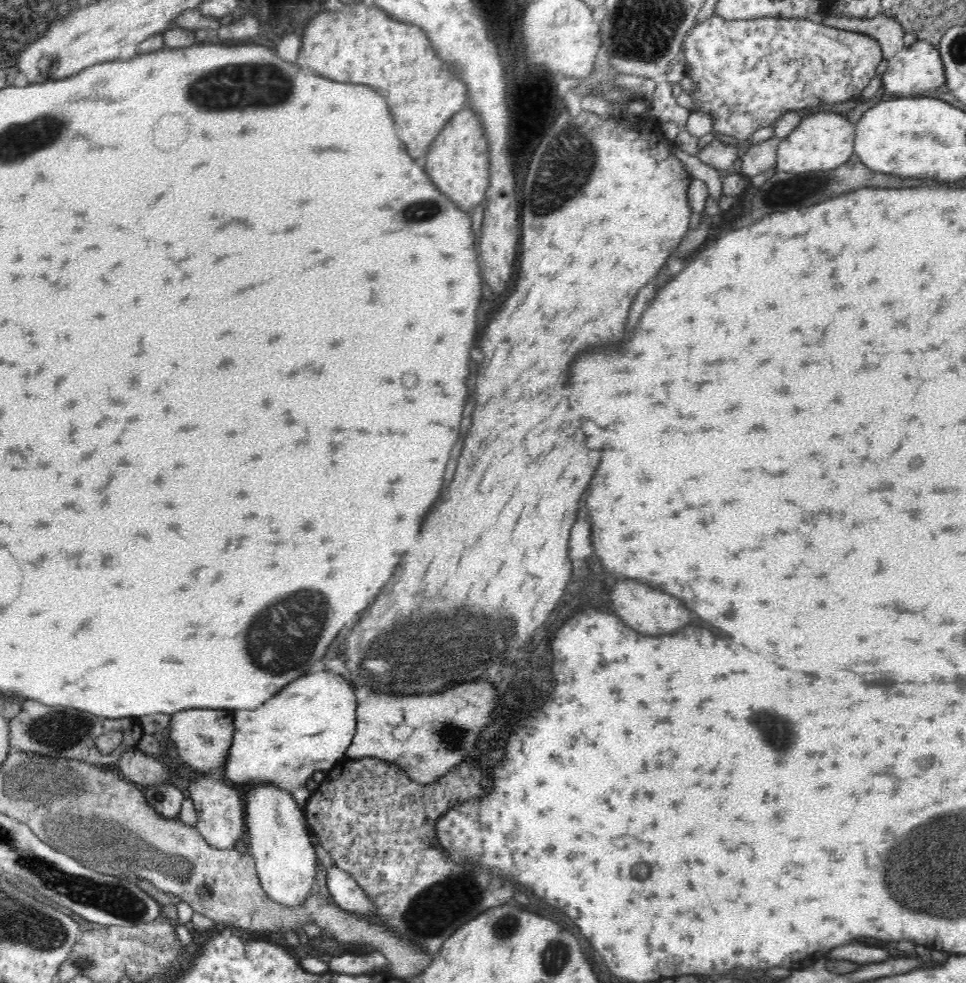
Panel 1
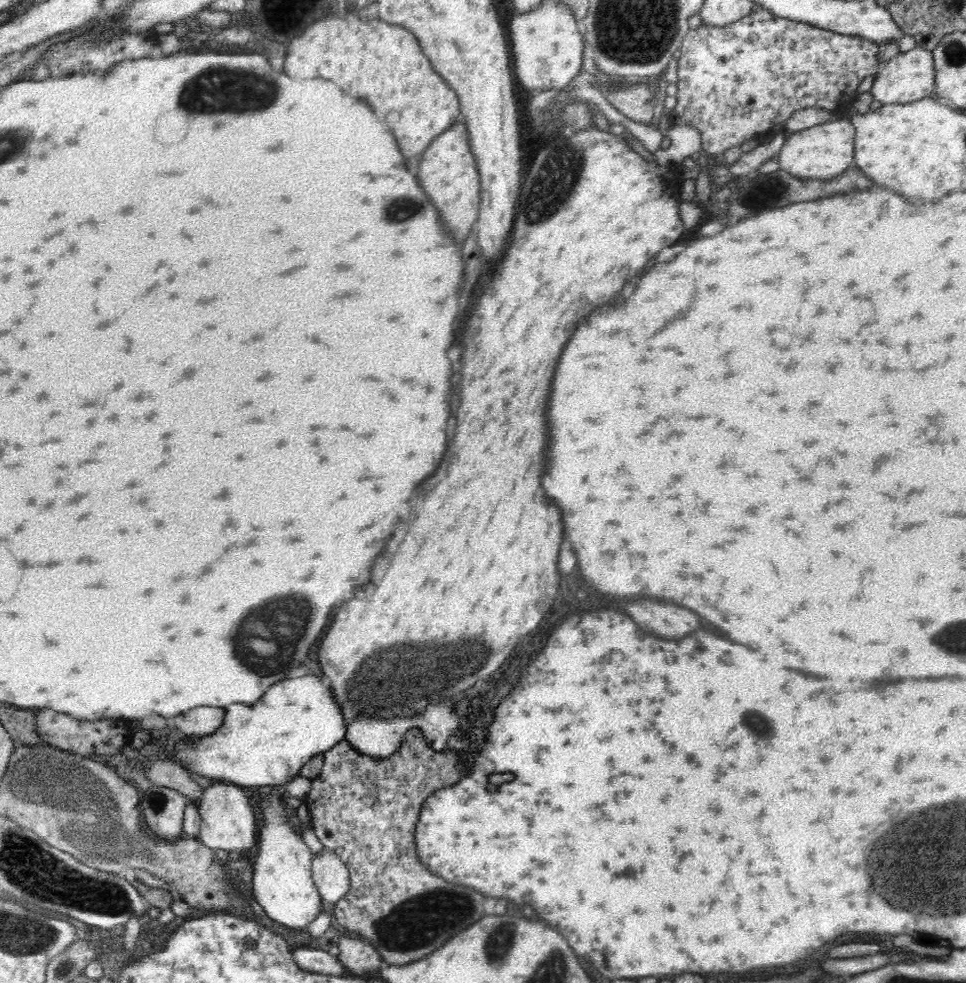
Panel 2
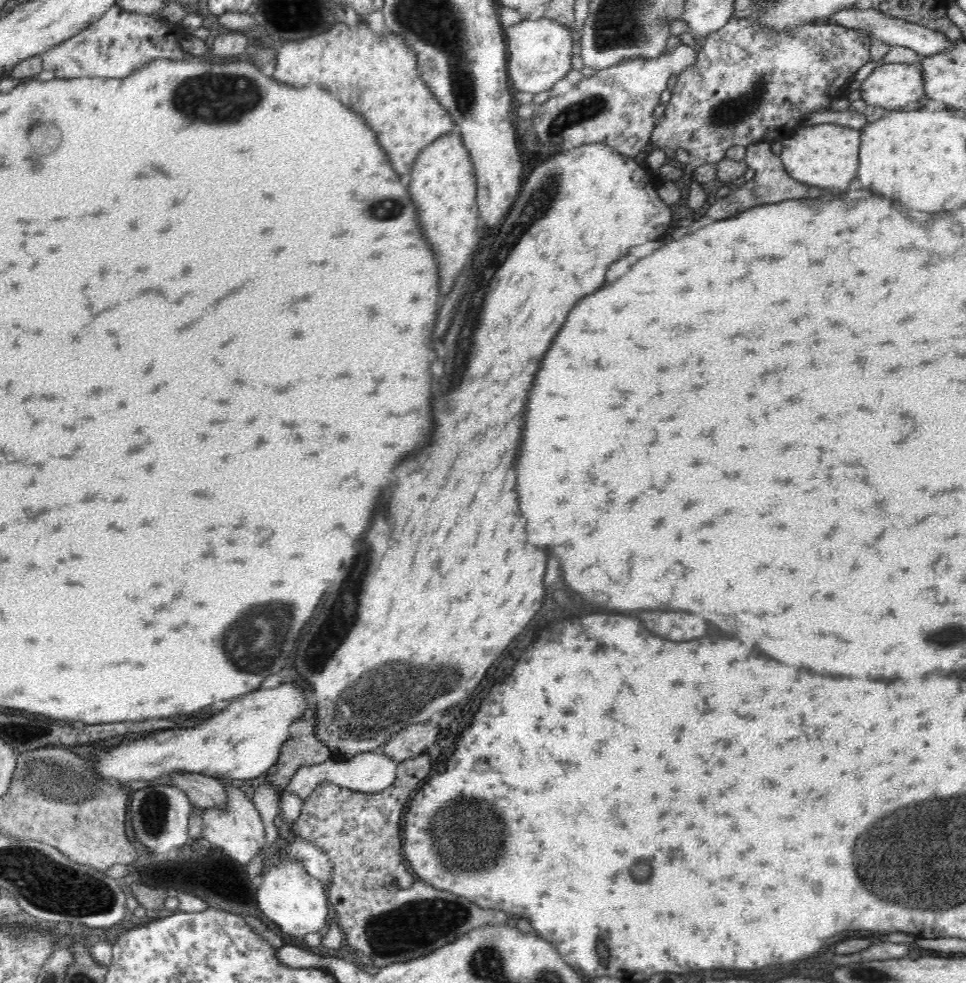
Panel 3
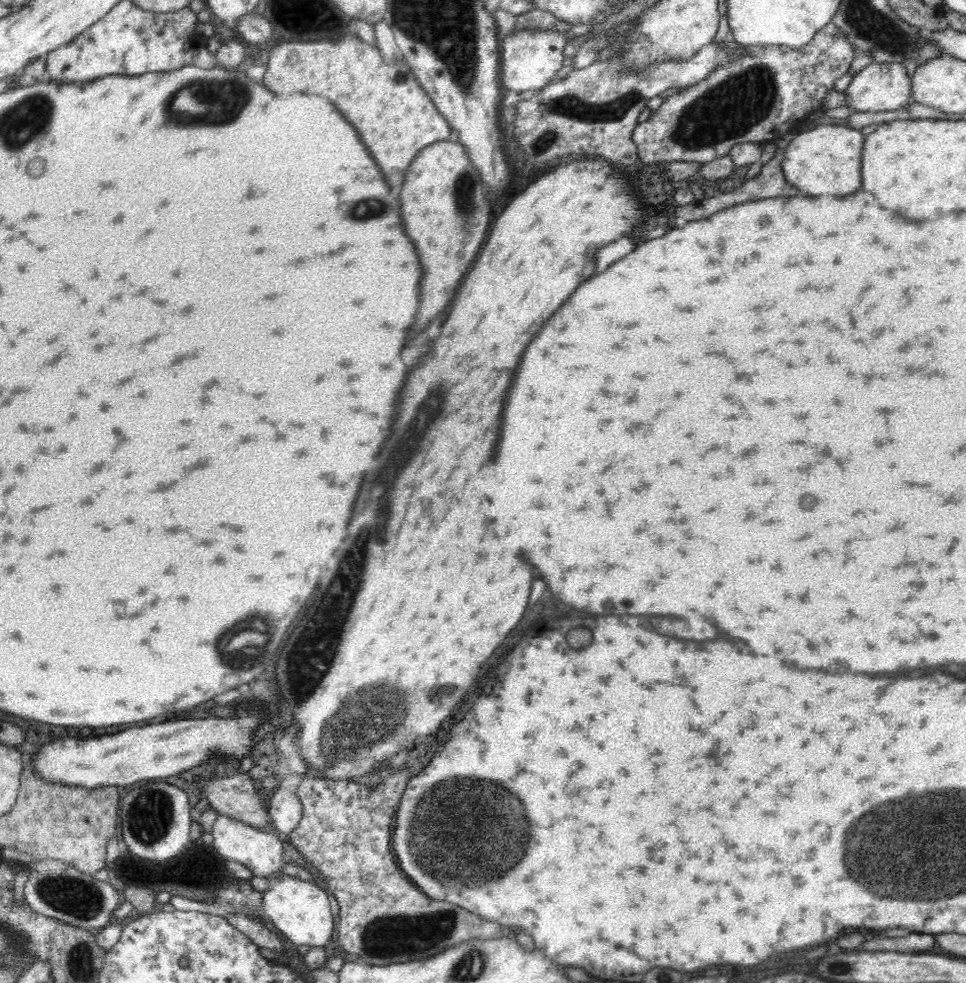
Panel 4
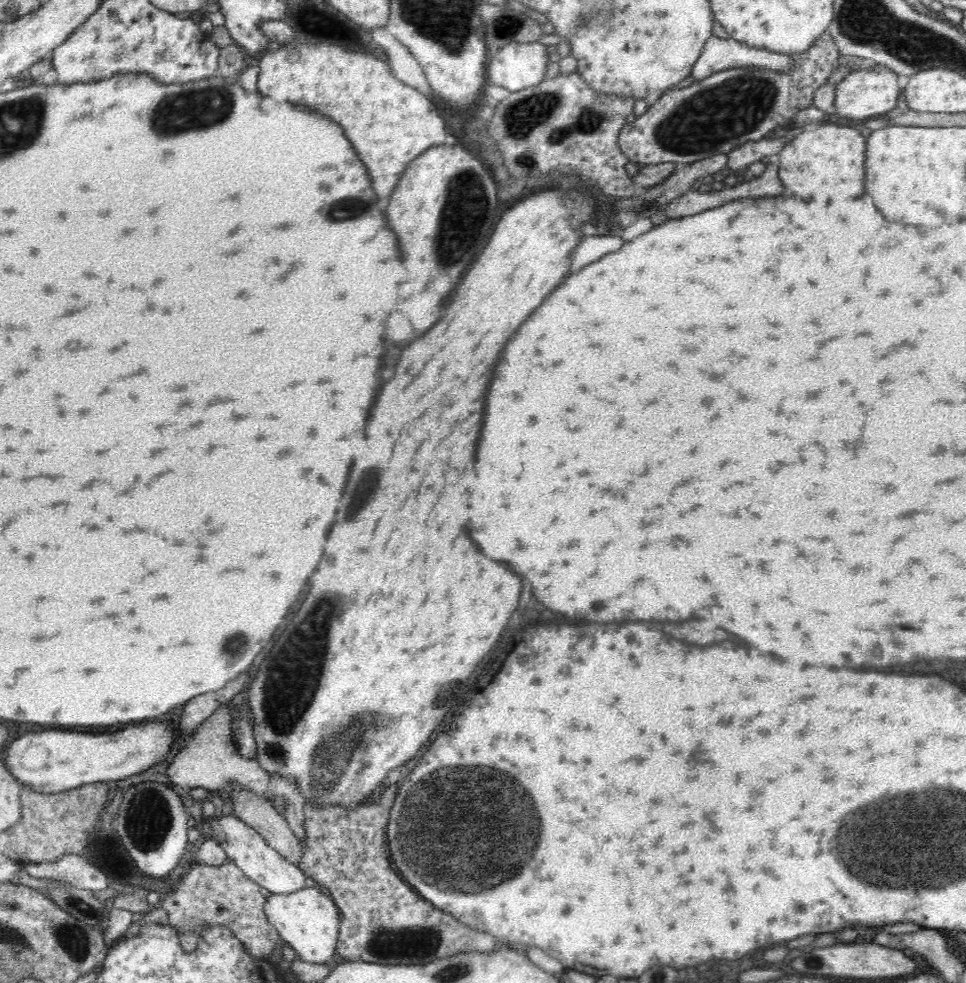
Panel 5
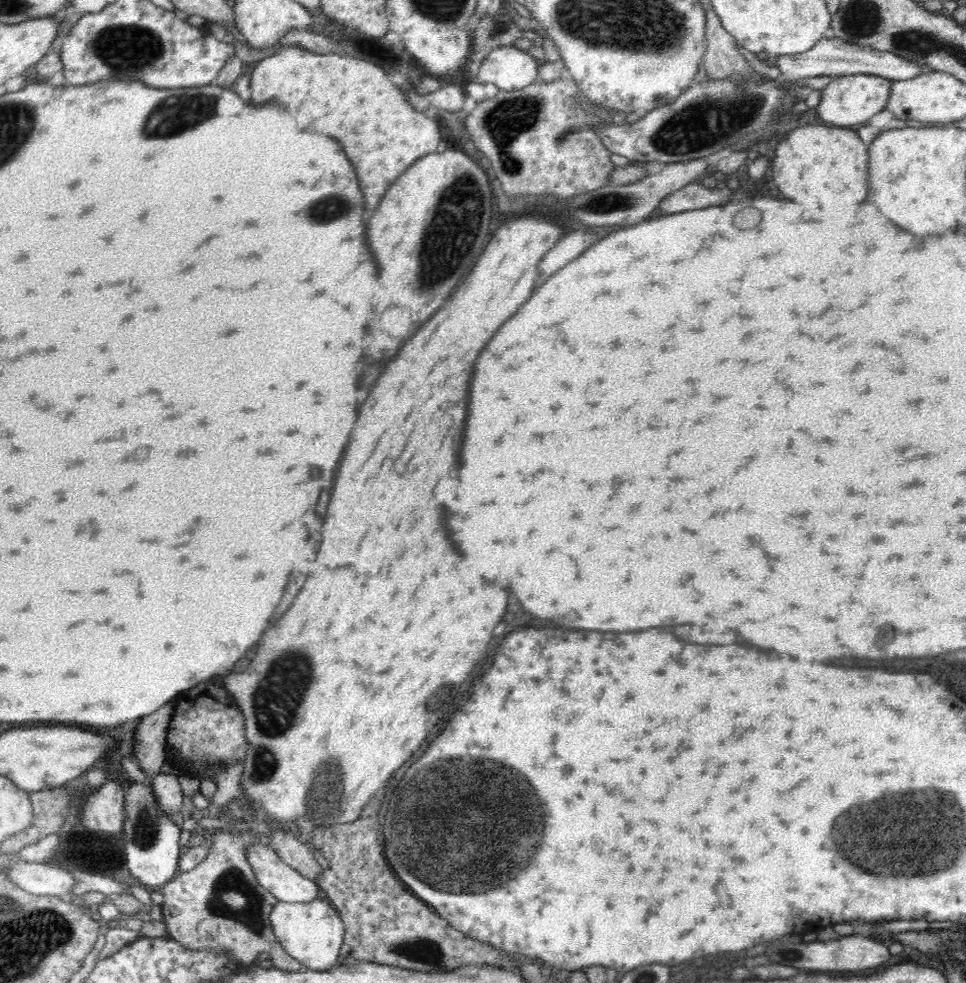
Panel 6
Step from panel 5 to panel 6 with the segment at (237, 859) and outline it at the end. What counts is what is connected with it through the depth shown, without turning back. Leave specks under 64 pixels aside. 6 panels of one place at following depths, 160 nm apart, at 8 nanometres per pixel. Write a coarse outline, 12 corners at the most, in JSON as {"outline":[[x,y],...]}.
{"outline":[[252,844],[247,860],[262,887],[282,902],[312,902],[318,884]]}

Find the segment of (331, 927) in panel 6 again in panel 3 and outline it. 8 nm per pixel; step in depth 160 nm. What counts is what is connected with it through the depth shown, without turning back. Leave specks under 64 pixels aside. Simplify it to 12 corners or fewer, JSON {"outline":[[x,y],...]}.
{"outline":[[301,862],[262,874],[258,908],[290,936],[326,928],[320,880]]}

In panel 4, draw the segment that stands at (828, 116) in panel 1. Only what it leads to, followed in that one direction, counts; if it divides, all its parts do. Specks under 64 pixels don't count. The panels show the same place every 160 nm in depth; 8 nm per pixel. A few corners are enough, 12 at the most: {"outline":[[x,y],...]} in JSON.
{"outline":[[823,124],[784,152],[798,196],[860,188],[861,129]]}

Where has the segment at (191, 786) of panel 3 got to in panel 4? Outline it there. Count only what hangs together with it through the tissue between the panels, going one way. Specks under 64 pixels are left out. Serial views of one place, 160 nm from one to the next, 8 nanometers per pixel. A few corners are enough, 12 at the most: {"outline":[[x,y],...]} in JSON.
{"outline":[[247,772],[198,778],[211,808],[254,828],[270,830]]}

